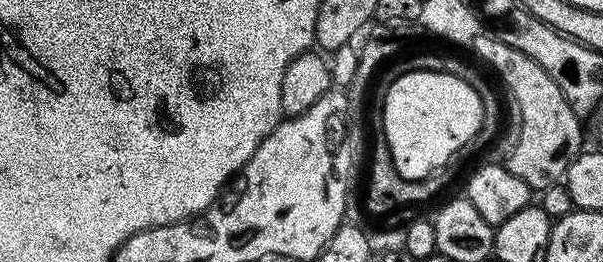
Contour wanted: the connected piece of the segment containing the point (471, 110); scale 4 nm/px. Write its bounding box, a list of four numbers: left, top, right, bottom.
[382,70,482,181]

